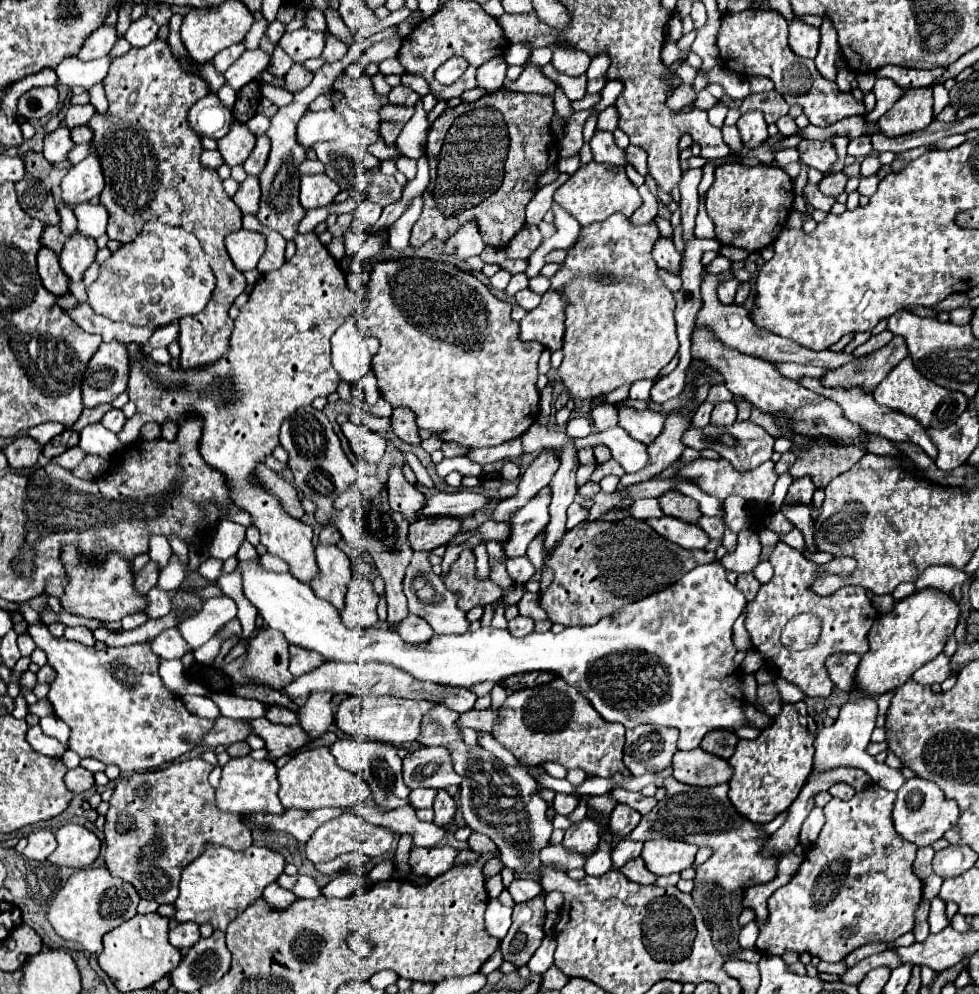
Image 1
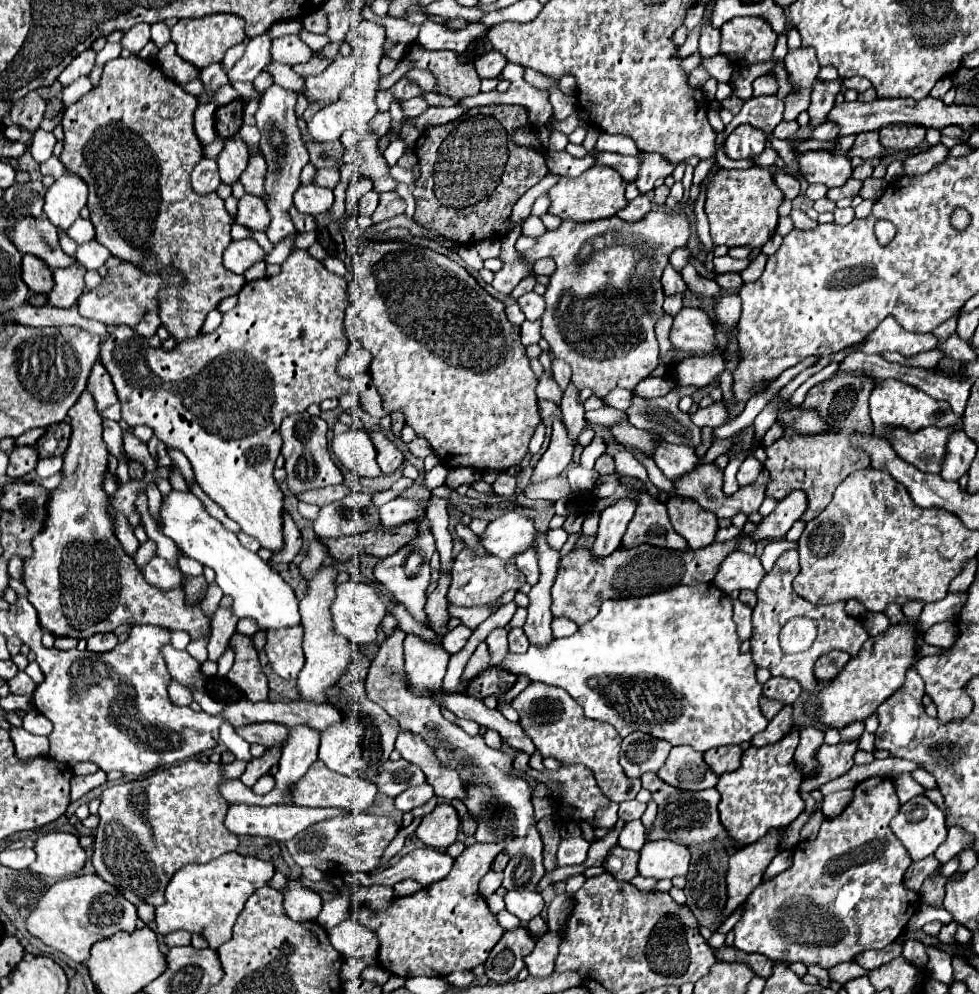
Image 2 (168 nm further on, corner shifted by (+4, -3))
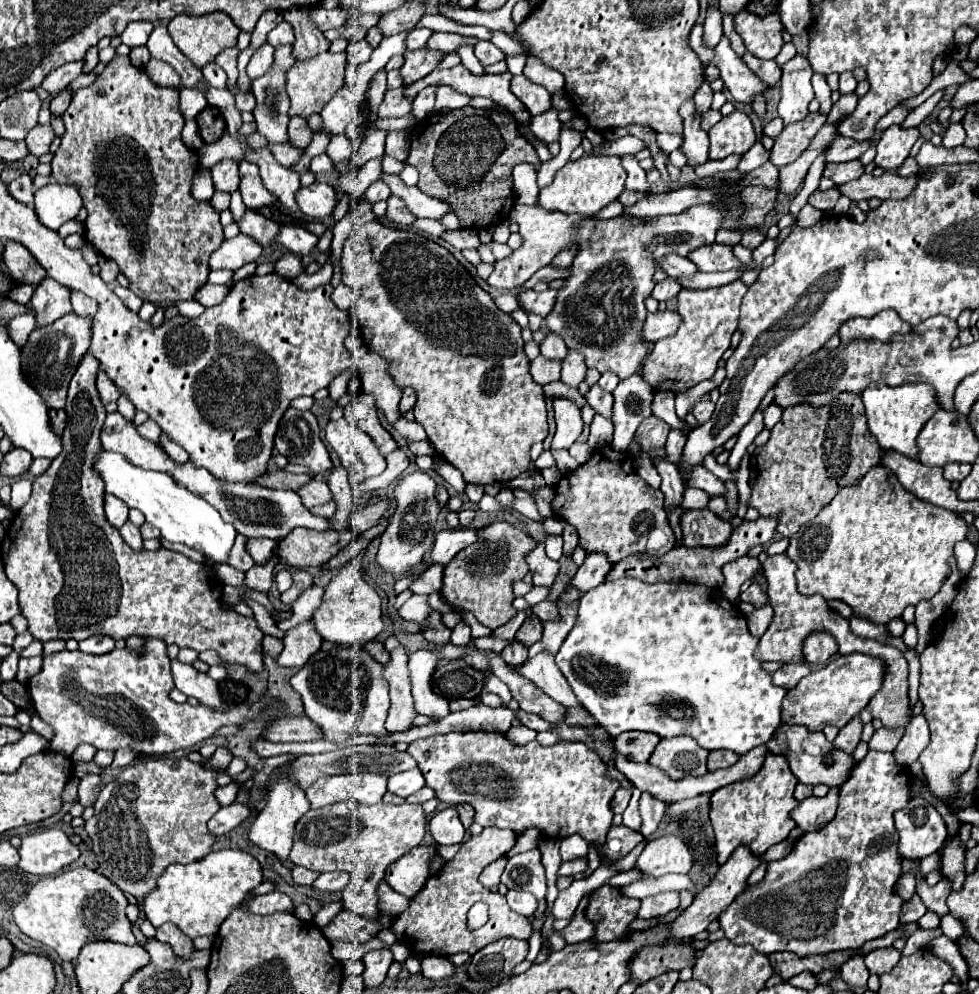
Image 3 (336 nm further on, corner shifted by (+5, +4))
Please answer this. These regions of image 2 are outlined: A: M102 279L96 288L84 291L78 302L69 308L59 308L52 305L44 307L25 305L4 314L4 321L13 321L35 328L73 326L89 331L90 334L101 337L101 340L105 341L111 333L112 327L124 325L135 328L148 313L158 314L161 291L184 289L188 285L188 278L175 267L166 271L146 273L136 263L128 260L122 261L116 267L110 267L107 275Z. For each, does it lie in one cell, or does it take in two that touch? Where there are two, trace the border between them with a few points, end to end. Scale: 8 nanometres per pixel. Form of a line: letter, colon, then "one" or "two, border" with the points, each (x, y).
A: two, border (77, 303), (77, 310), (82, 315), (111, 327)

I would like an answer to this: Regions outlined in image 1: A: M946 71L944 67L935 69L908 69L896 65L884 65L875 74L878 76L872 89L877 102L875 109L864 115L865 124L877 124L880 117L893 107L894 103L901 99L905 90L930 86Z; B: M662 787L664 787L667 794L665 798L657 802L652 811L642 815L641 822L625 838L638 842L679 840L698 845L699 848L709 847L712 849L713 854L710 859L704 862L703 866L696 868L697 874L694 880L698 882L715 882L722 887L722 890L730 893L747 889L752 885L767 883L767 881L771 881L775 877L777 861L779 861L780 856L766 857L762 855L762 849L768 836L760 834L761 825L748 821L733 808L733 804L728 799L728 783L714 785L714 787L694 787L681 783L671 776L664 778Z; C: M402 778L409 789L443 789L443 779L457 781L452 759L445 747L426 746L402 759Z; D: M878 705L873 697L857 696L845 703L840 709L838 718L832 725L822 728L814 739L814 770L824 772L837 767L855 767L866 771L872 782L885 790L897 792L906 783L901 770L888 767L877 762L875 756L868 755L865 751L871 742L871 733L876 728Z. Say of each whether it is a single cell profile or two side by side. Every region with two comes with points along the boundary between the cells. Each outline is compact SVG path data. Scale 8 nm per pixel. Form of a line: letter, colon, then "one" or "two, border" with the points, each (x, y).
A: two, border (878, 78), (891, 77), (904, 90)
B: one
C: one
D: one

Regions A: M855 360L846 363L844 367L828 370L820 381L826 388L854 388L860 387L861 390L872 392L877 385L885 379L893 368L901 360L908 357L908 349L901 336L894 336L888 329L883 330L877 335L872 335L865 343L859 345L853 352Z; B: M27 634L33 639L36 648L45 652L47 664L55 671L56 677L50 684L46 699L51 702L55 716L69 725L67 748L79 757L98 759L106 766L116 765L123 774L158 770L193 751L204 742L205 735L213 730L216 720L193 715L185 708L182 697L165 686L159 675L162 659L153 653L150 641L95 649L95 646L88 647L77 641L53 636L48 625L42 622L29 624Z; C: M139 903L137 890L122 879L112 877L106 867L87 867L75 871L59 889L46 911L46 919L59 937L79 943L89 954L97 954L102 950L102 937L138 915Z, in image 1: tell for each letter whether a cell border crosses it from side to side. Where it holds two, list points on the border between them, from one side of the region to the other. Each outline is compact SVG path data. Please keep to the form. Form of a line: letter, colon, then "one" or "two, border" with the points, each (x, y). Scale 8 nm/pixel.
A: two, border (893, 335), (890, 341), (883, 346), (870, 353), (859, 355), (856, 358)
B: one
C: one

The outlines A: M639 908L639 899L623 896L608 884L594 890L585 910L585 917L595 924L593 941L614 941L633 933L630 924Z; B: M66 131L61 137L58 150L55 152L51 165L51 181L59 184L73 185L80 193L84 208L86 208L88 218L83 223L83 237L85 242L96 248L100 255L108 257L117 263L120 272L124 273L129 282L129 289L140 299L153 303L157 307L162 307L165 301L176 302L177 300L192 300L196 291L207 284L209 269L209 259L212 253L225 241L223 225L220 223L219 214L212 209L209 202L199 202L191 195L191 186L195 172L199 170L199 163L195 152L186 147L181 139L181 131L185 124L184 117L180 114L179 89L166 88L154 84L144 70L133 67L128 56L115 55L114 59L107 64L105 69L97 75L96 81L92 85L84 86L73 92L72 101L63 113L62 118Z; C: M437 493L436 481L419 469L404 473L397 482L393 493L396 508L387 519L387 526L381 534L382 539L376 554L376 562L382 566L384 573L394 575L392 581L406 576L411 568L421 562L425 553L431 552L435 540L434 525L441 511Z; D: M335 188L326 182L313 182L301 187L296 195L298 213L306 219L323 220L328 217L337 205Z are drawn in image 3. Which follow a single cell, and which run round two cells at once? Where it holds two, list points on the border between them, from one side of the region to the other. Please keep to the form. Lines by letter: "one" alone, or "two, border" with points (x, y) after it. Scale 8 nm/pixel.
A: one
B: one
C: one
D: one

